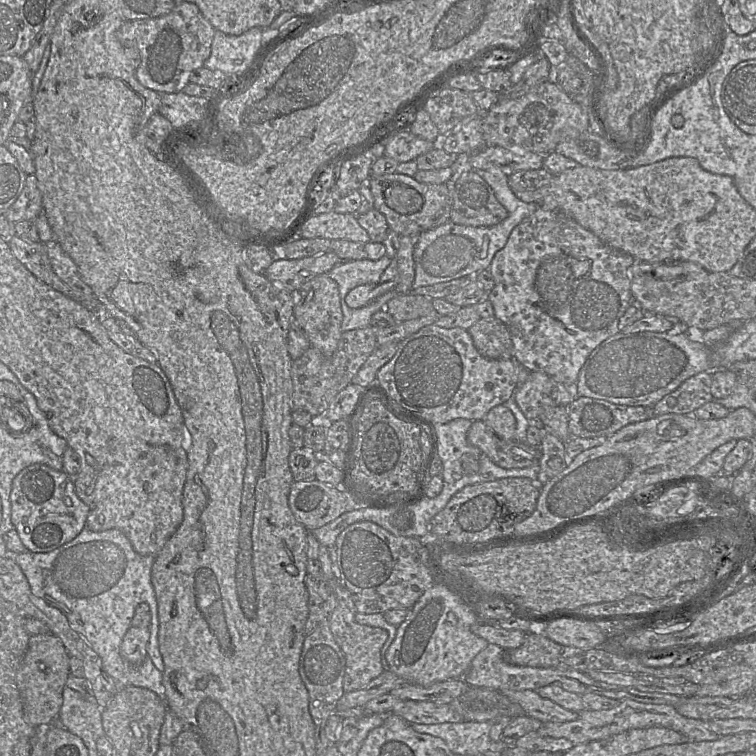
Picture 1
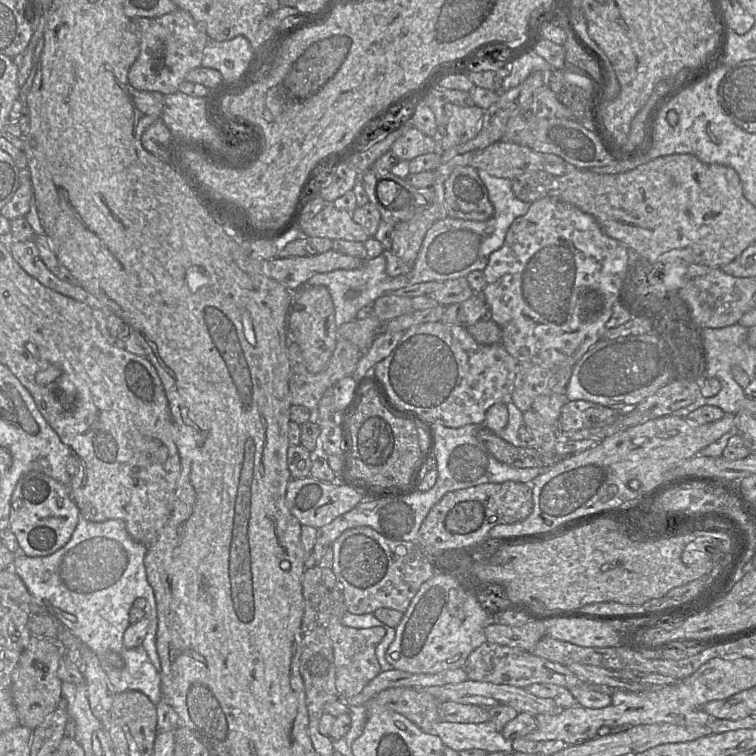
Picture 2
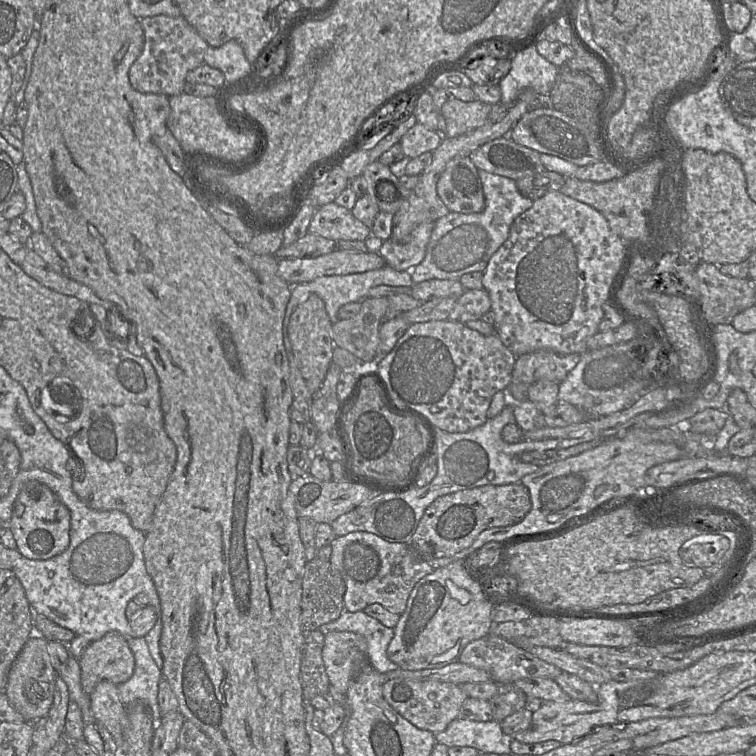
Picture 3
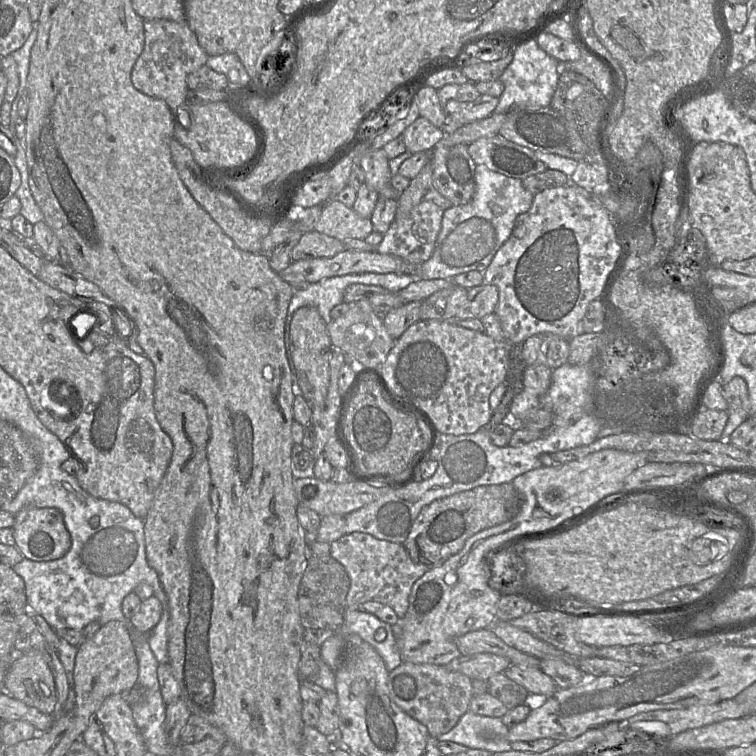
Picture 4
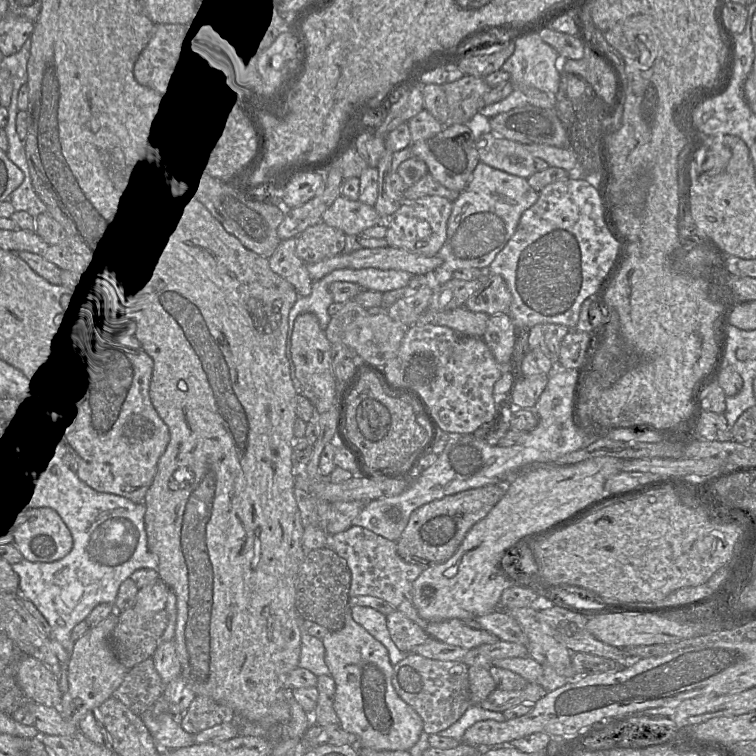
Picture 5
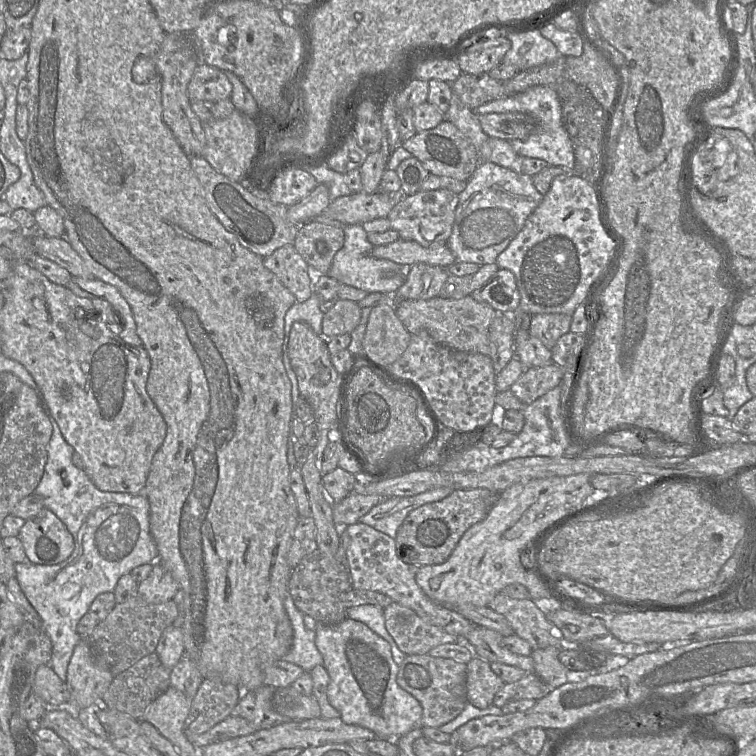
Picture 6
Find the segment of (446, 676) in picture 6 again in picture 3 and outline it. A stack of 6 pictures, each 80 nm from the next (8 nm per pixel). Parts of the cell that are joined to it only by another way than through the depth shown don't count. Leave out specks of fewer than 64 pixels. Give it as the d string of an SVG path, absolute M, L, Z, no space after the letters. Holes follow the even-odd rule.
M389 679L383 686L385 700L405 719L419 729L432 733L444 731L448 725L458 718L467 694L458 684L436 680L416 681Z

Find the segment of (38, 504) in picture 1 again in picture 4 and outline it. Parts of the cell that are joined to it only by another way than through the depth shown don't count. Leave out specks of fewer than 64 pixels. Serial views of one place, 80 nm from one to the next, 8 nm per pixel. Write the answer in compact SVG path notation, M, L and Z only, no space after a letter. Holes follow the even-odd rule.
M26 507L15 516L12 527L15 545L32 561L63 557L71 547L71 537L63 514L56 508Z

